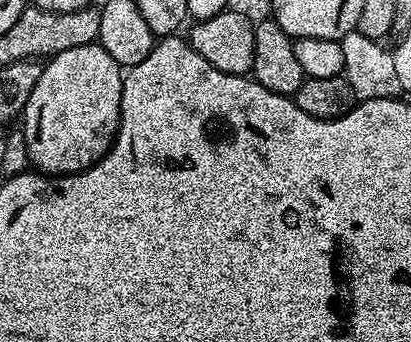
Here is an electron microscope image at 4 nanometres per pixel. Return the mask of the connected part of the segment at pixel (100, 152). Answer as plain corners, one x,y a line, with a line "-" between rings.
99,44
67,48
42,65
39,84
23,111
23,133
29,161
50,176
78,174
109,151
121,125
123,68

